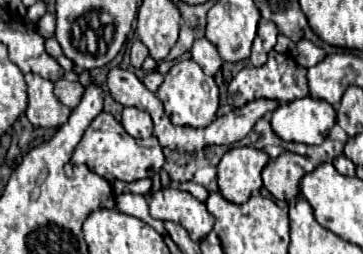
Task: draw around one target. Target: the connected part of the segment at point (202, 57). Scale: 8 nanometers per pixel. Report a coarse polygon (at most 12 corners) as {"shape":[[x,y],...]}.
{"shape":[[207,38],[193,42],[191,56],[207,76],[223,64]]}

